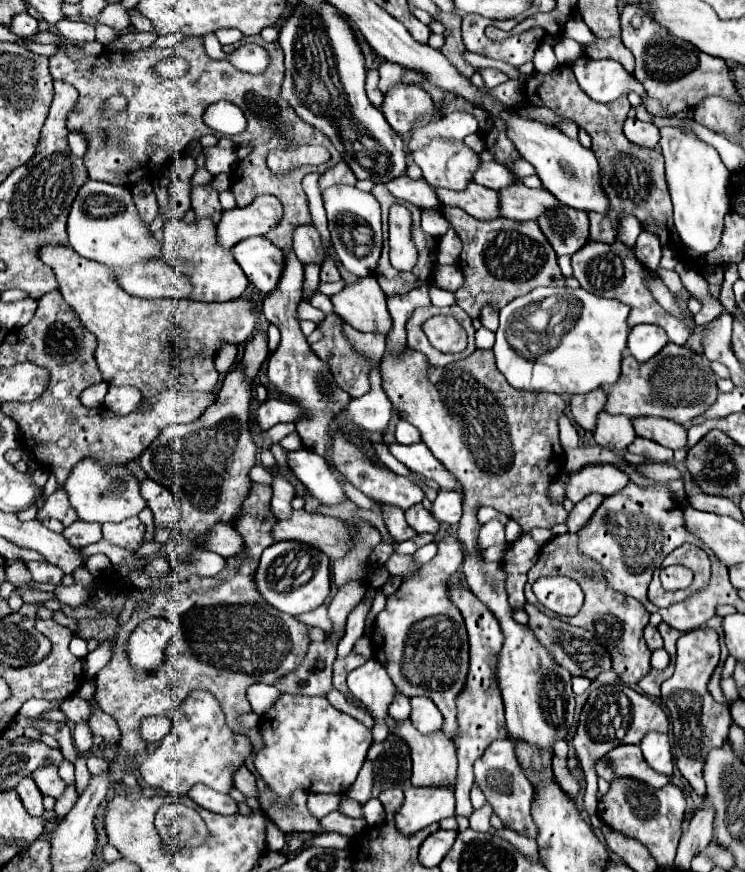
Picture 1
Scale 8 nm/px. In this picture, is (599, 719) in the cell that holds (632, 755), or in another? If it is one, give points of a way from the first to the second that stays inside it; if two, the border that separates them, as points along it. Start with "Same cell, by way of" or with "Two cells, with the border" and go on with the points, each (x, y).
Two cells, with the border (599, 777), (593, 767), (602, 756), (605, 756), (610, 750), (622, 744), (640, 745)

